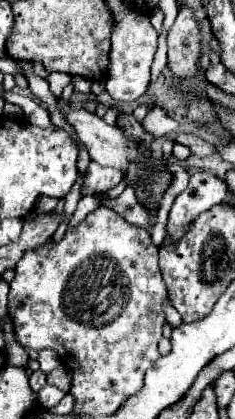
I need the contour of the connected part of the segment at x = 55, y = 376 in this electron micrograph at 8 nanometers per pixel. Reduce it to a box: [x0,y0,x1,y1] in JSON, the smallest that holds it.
[48,366,72,392]

